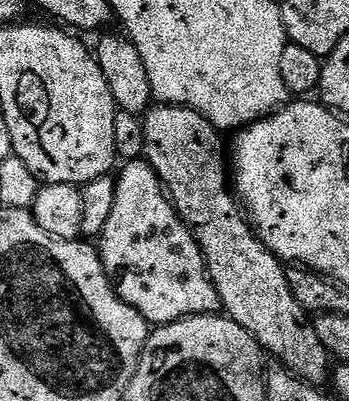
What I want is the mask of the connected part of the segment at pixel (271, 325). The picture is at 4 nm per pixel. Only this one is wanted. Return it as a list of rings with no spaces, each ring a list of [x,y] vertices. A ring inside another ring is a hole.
[[[158,104],[150,108],[143,117],[145,126],[145,156],[155,175],[159,175],[161,186],[169,194],[177,209],[177,216],[185,220],[189,230],[196,236],[208,264],[209,277],[219,291],[222,310],[233,321],[239,323],[257,340],[264,352],[269,352],[293,376],[308,381],[312,385],[321,385],[331,371],[331,358],[319,335],[313,327],[313,321],[296,303],[291,295],[284,267],[280,258],[274,256],[256,234],[246,210],[231,188],[231,173],[227,168],[227,145],[221,142],[222,134],[203,115],[183,105]]]

